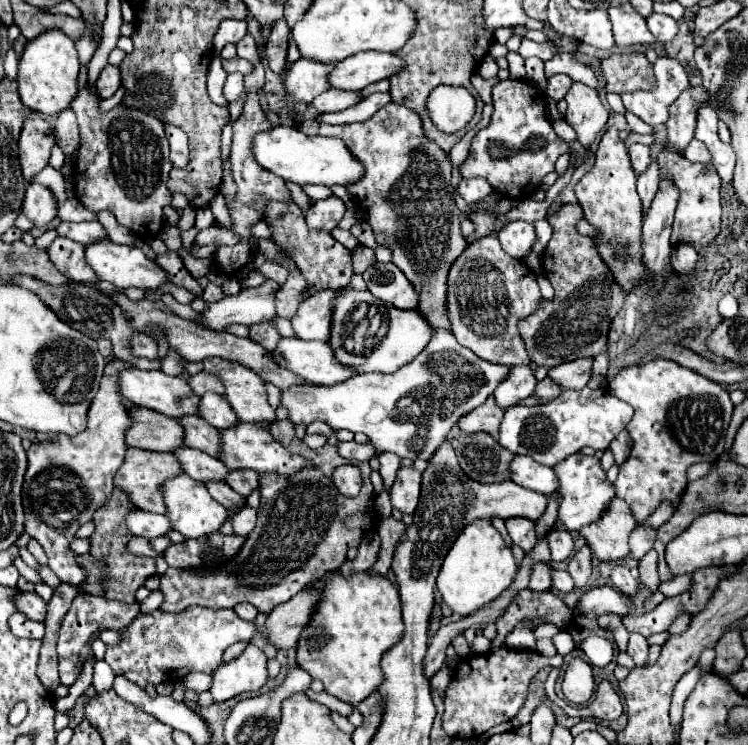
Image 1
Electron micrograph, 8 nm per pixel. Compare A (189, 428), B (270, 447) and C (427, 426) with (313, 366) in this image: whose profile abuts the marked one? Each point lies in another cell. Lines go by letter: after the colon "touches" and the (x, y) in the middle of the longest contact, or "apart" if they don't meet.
A: apart
B: apart
C: touches (331, 383)

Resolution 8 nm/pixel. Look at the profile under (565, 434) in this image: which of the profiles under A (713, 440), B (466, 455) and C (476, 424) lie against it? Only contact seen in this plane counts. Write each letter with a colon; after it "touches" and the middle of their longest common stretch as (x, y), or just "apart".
A: touches (622, 401)
B: touches (506, 448)
C: touches (500, 425)

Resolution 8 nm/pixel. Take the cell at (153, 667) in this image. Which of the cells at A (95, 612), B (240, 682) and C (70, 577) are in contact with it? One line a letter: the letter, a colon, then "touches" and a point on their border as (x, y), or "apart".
A: touches (130, 622)
B: touches (217, 666)
C: apart

